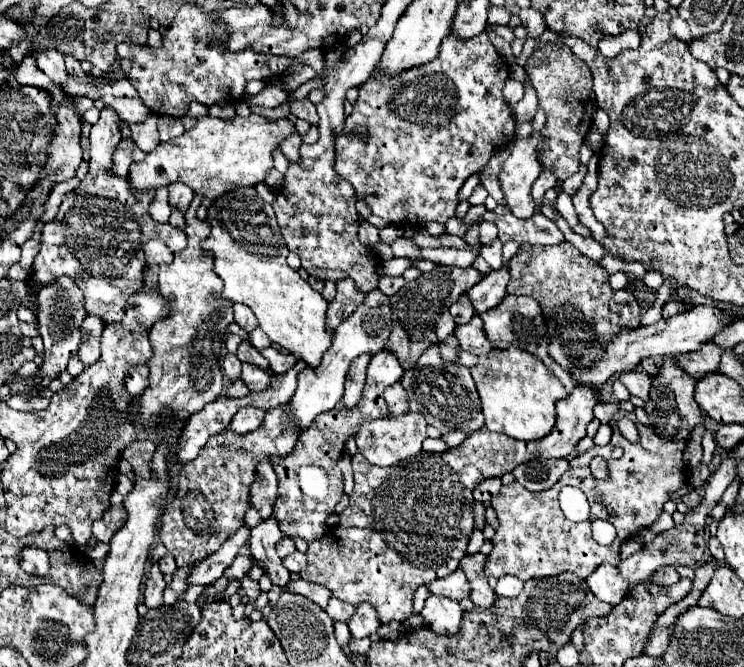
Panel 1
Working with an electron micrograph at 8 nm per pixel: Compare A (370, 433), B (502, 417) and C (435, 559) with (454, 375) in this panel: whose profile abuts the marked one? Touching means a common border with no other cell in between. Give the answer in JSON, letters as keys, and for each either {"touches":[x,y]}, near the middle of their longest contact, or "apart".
{"A":{"touches":[421,415]},"B":{"touches":[478,397]},"C":{"touches":[476,429]}}

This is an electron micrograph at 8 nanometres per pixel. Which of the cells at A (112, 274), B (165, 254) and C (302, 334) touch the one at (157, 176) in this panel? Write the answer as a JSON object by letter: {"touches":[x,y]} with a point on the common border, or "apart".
{"A":{"touches":[134,189]},"B":"apart","C":{"touches":[224,193]}}

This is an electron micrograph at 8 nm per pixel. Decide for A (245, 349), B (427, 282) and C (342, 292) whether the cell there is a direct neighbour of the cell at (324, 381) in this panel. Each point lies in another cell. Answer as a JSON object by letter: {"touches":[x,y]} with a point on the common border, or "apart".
{"A":"apart","B":{"touches":[391,322]},"C":{"touches":[350,313]}}

